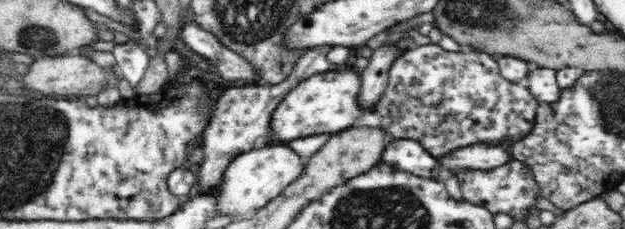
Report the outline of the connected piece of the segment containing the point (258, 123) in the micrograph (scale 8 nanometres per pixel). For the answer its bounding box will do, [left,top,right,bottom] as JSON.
[194,45,333,192]

